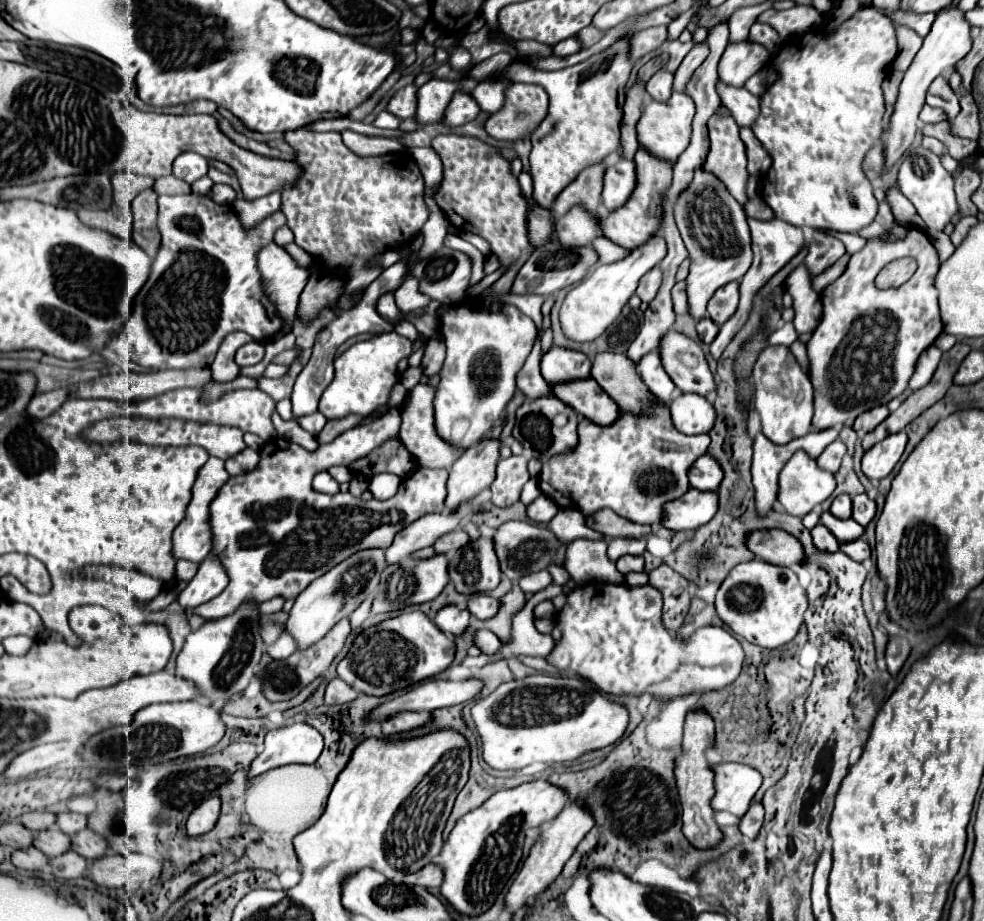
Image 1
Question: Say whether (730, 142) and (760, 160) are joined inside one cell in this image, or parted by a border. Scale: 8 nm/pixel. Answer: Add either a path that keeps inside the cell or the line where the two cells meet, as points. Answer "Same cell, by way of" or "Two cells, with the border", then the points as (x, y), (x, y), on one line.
Two cells, with the border (741, 128), (740, 135), (742, 141), (744, 142), (744, 145), (746, 146), (747, 170), (749, 175)

